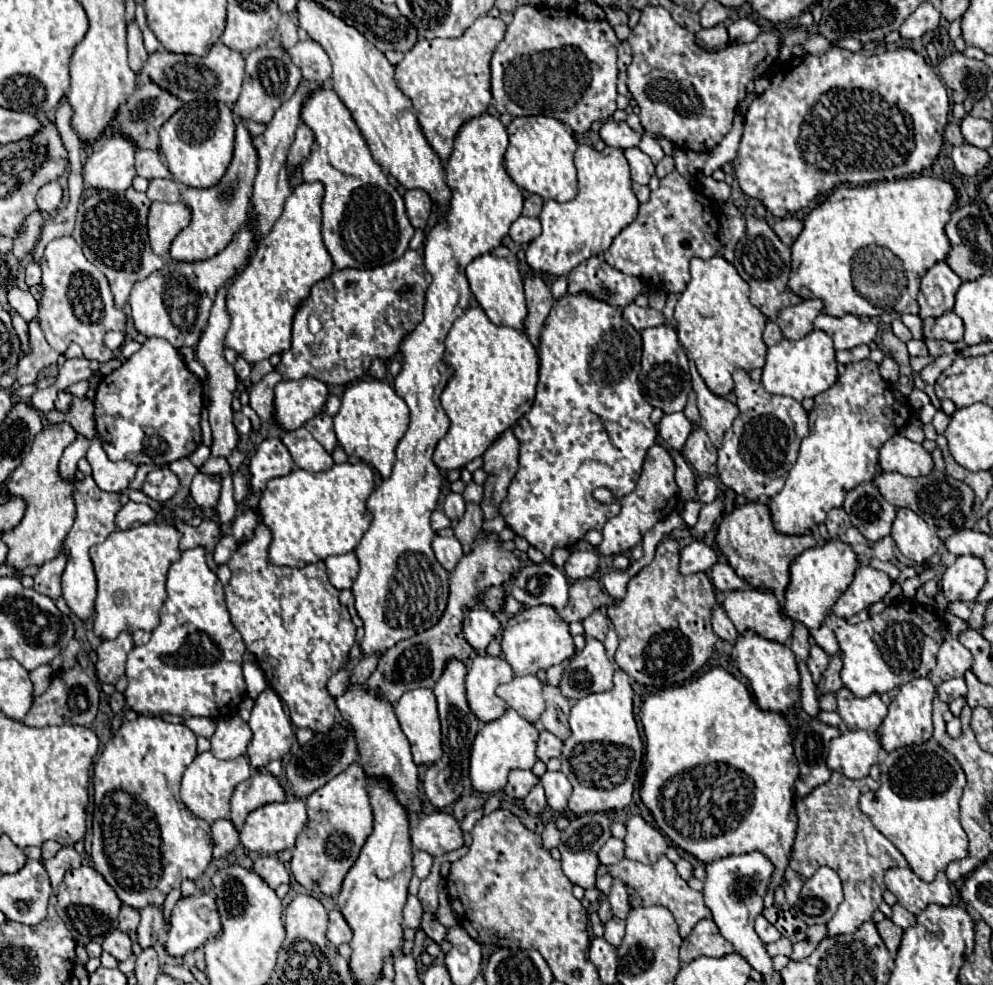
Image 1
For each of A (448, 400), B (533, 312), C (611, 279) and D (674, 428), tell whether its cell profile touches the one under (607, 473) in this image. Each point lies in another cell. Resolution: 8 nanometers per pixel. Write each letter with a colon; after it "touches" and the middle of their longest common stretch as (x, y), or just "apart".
A: touches (535, 388)
B: touches (544, 324)
C: touches (596, 298)
D: touches (657, 432)

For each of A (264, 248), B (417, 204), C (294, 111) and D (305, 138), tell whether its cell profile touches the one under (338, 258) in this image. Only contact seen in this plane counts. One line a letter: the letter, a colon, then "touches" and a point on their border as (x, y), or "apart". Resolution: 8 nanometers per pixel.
A: touches (321, 221)
B: touches (406, 214)
C: touches (305, 100)
D: touches (312, 143)

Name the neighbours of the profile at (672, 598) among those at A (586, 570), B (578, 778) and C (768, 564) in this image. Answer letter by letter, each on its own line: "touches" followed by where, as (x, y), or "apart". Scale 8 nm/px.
A: apart
B: touches (624, 672)
C: apart

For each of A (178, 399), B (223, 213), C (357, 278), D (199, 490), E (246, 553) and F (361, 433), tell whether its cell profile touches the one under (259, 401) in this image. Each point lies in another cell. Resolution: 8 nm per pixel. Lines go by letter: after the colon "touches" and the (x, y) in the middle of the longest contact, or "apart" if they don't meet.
A: apart
B: apart
C: touches (278, 373)
D: apart
E: apart
F: apart

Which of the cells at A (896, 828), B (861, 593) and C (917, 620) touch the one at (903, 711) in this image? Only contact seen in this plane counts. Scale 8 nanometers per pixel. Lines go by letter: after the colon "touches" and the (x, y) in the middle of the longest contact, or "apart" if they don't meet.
A: touches (908, 745)
B: apart
C: touches (913, 680)

